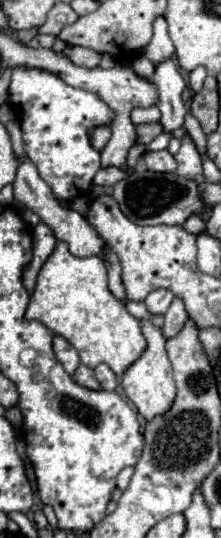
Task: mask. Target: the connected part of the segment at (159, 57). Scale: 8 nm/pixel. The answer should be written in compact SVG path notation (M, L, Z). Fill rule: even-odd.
M162 16L154 20L154 36L152 36L150 44L142 50L142 54L146 58L150 58L154 64L160 64L174 56L174 46L168 36L168 30L166 30L166 20Z

